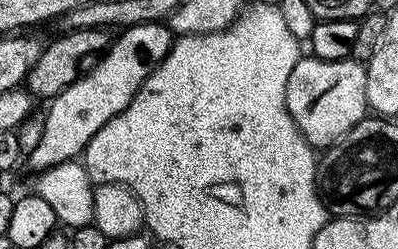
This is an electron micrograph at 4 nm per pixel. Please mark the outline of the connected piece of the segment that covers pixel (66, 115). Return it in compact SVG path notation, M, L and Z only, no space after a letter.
M168 23L136 24L124 29L121 36L112 41L105 49L103 55L96 61L97 65L89 73L78 75L77 81L67 90L60 92L48 101L45 112L45 125L41 128L41 137L33 149L28 149L27 164L42 170L76 161L84 153L86 146L139 94L143 82L152 74L156 65L167 58L167 54L173 48L174 35L169 29Z

